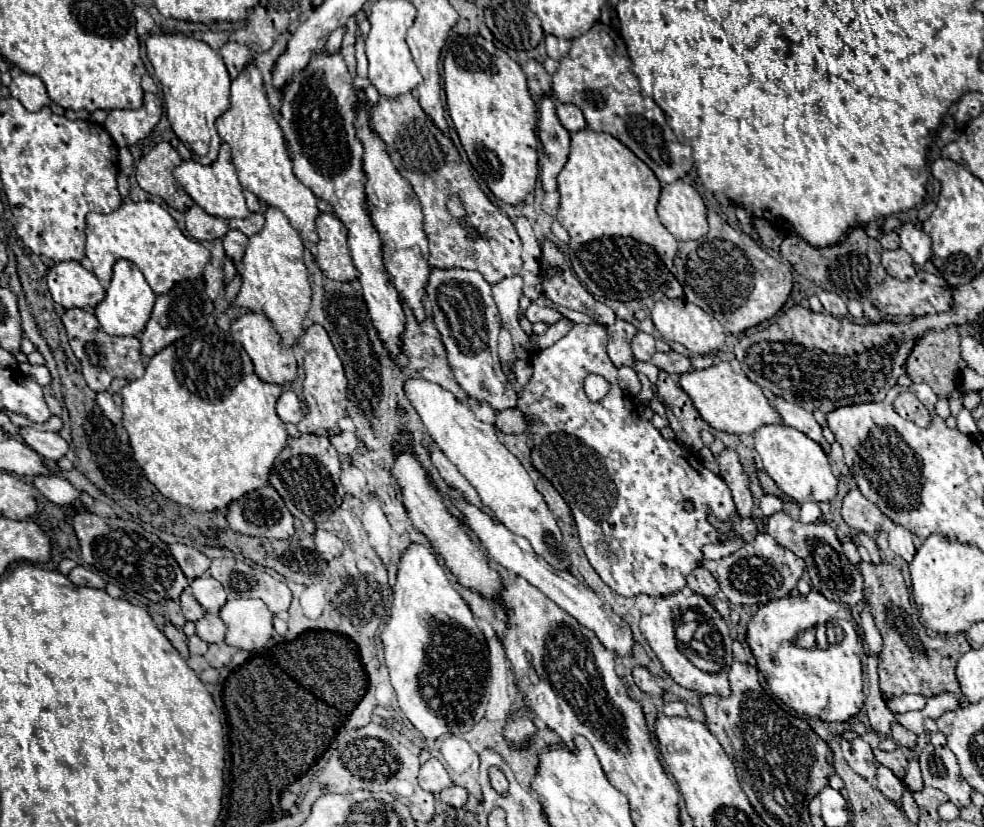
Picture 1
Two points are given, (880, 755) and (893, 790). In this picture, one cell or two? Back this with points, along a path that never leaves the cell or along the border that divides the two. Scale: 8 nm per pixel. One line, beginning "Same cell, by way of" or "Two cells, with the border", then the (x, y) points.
Two cells, with the border (877, 763), (891, 769), (894, 775), (903, 783)

